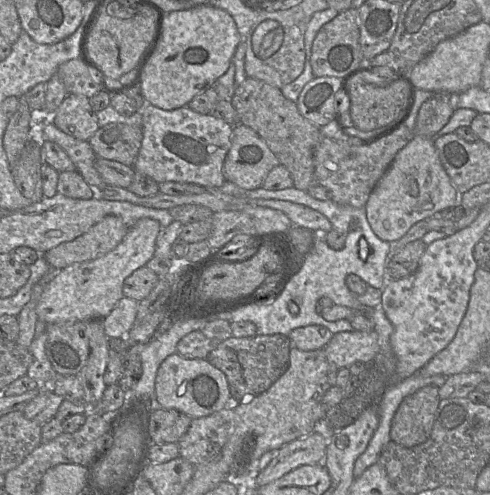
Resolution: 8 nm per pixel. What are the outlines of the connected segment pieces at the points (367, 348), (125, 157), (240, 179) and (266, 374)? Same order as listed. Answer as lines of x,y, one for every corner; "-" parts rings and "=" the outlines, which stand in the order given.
339,332
325,346
327,360
336,368
348,368
354,362
369,362
380,351
376,332
=
110,123
99,127
89,143
97,157
133,167
142,139
142,126
=
242,123
232,126
232,143
223,165
225,180
244,190
255,190
279,160
254,130
=
281,334
230,337
219,342
206,360
225,374
232,403
239,403
265,392
286,372
291,348
288,336

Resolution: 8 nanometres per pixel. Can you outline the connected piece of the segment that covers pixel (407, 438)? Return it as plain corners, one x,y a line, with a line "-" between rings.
435,385
424,386
403,399
391,422
391,441
413,447
428,439
440,402
438,390

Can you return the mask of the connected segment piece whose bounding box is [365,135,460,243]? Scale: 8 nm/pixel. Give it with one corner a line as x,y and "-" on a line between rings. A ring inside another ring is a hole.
414,135
394,157
391,165
371,192
366,204
366,218
374,234
392,243
402,238
417,222
454,207
460,194
443,168
433,137

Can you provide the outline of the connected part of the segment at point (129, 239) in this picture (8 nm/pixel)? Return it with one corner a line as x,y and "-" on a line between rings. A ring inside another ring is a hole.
139,219
129,228
122,241
110,252
94,260
73,263
58,270
47,284
36,306
38,320
46,324
59,322
87,322
105,318
123,296
124,280
154,256
157,235
161,229
158,221

